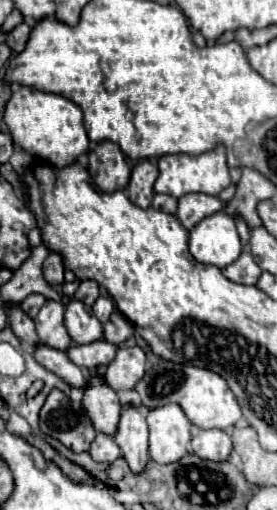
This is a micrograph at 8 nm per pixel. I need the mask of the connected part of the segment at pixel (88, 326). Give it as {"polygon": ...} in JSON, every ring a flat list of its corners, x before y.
{"polygon":[[71,301,65,307,65,327,75,343,93,343,103,339,103,327,91,309,81,301]]}

